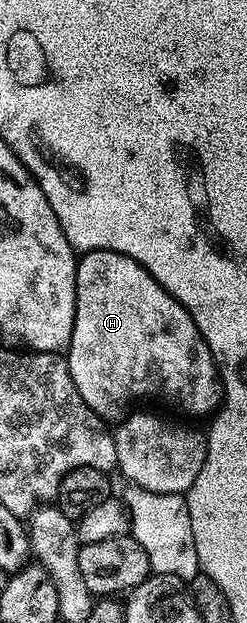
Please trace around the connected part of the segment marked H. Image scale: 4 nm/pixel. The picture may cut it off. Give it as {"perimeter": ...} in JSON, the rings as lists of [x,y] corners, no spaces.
{"perimeter":[[[94,249],[88,253],[83,253],[78,258],[75,266],[75,322],[73,323],[71,346],[65,350],[65,356],[69,371],[73,375],[73,383],[77,387],[77,391],[81,391],[81,399],[85,399],[85,403],[89,403],[91,410],[98,417],[104,419],[110,419],[110,417],[115,417],[114,419],[122,418],[125,413],[123,408],[126,407],[127,400],[130,397],[151,397],[154,393],[161,400],[168,401],[169,404],[176,405],[177,408],[184,409],[187,413],[208,412],[207,414],[210,414],[218,409],[221,404],[219,371],[215,367],[215,360],[201,335],[201,331],[197,331],[197,323],[193,323],[189,311],[185,307],[181,307],[181,303],[177,303],[177,299],[173,299],[173,295],[169,295],[169,291],[165,291],[161,287],[161,283],[157,283],[157,279],[153,279],[153,275],[149,275],[149,271],[145,267],[141,267],[141,263],[137,263],[117,251]]]}

